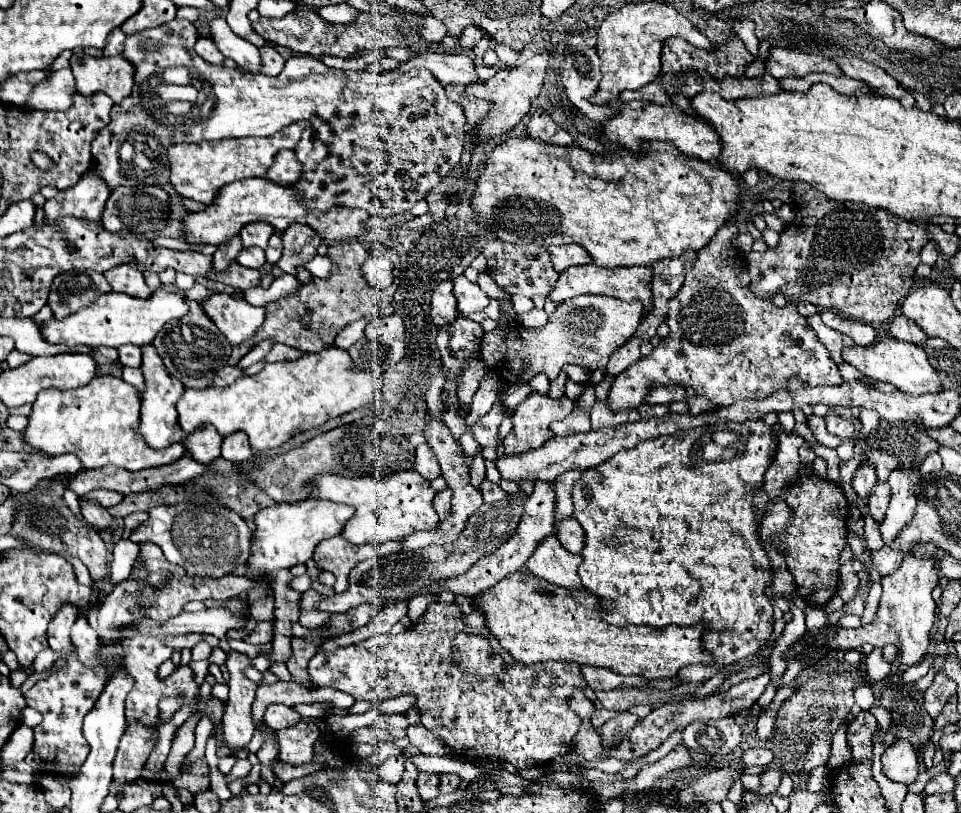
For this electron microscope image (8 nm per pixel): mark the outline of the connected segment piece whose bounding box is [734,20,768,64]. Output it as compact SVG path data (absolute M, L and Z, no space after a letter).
M740 20L738 24L734 24L734 30L736 30L738 38L746 44L748 52L752 54L752 58L754 58L754 60L762 58L762 62L766 64L766 62L768 62L768 54L762 54L762 56L760 56L760 50L758 50L760 42L758 42L758 38L756 38L756 34L754 34L754 22L752 22L752 20Z

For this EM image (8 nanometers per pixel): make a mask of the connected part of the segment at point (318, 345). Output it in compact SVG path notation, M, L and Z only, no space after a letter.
M342 242L328 248L328 258L334 264L328 278L314 278L308 284L302 284L298 292L278 298L266 304L266 320L256 330L256 334L244 340L240 346L232 348L232 356L228 364L236 364L252 346L262 340L274 340L278 344L292 346L302 352L318 352L324 346L332 344L338 330L346 324L360 318L374 318L382 312L382 290L374 290L368 286L366 278L360 276L360 266L374 254L394 254L394 246L382 250L378 242Z

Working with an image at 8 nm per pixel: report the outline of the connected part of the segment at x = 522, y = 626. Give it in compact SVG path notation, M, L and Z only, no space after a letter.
M518 570L514 574L508 574L502 582L496 586L476 594L472 598L472 606L478 608L484 614L486 628L492 636L500 640L500 646L518 662L534 664L534 662L546 662L546 660L564 660L564 662L576 662L576 664L590 664L600 668L610 668L616 674L636 674L646 680L656 678L674 678L676 672L682 666L688 664L710 664L714 658L710 654L702 654L702 626L666 626L666 628L650 628L650 626L612 626L602 622L598 618L598 600L586 592L586 590L568 590L562 586L548 584L542 578L536 578L528 570Z

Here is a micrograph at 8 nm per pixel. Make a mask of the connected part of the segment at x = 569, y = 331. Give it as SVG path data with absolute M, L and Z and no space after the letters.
M578 296L558 304L556 312L542 328L524 328L518 322L510 322L504 328L506 354L496 368L504 380L518 382L528 382L530 372L544 372L550 380L554 380L566 364L592 370L606 368L610 354L636 332L640 320L640 302L622 302L610 296Z

